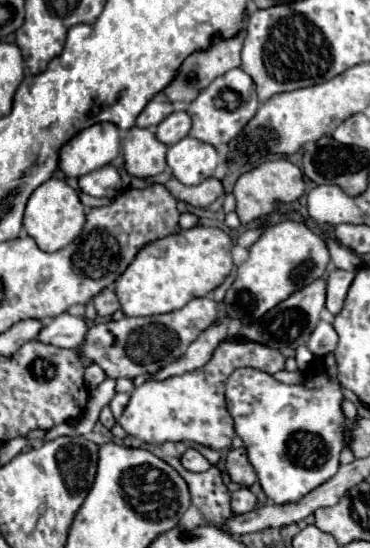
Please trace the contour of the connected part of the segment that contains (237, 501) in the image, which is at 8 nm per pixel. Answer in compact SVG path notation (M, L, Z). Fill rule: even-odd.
M240 487L238 491L232 493L232 509L238 515L252 511L256 507L256 501L258 501L256 495L248 487Z

